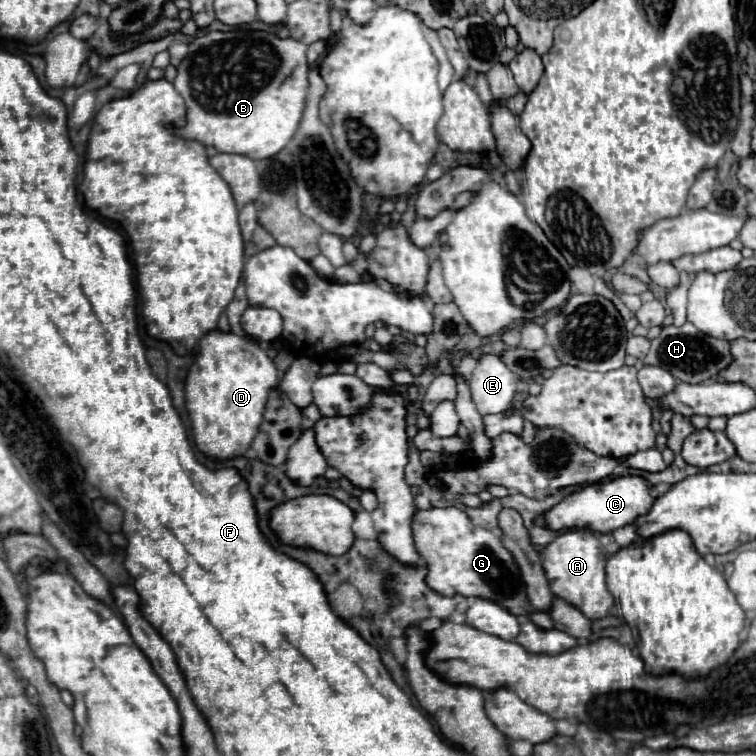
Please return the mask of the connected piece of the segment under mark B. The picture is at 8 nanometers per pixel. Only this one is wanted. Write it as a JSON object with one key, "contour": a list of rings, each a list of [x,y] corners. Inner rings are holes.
{"contour":[[[252,29],[208,31],[190,43],[188,55],[178,65],[174,87],[182,95],[188,115],[186,125],[174,133],[200,141],[202,145],[212,145],[222,153],[242,153],[250,159],[274,157],[288,145],[302,121],[308,85],[306,45],[300,41],[292,37],[280,39],[274,33]]]}

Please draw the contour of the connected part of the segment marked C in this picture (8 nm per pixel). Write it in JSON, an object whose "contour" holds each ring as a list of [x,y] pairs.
{"contour":[[[640,475],[616,477],[602,483],[592,483],[582,487],[578,493],[564,497],[558,505],[554,505],[544,517],[546,527],[560,529],[590,529],[596,533],[612,533],[622,525],[634,523],[640,515],[646,515],[654,505],[654,497],[650,495],[650,485]]]}

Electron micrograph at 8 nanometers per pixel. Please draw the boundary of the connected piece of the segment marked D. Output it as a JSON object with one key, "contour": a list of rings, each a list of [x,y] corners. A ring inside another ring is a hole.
{"contour":[[[220,329],[208,331],[198,343],[196,359],[190,365],[186,377],[186,409],[192,419],[192,431],[198,449],[220,461],[236,455],[244,455],[254,439],[254,433],[258,433],[258,425],[262,423],[266,393],[270,387],[276,385],[278,385],[278,369],[256,341],[248,337],[240,337],[232,331],[230,333],[224,333]]]}

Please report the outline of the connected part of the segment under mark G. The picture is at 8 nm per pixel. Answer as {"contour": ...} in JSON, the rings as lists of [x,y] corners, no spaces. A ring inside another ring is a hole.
{"contour":[[[430,507],[414,513],[412,535],[420,557],[428,565],[426,583],[434,591],[446,597],[494,597],[494,601],[502,601],[502,605],[506,605],[506,609],[510,609],[516,617],[528,613],[528,609],[522,607],[528,597],[518,565],[510,551],[502,545],[496,531],[474,527],[468,515],[458,507]]]}

